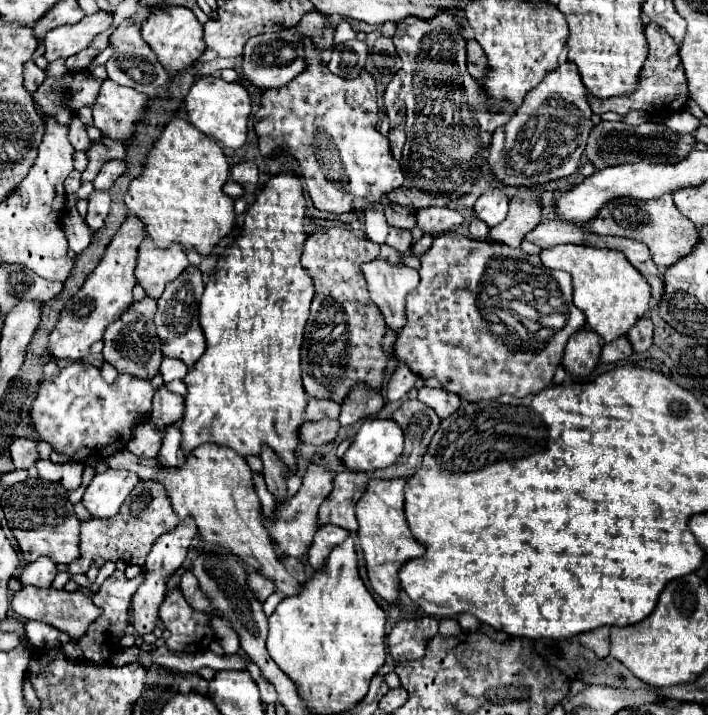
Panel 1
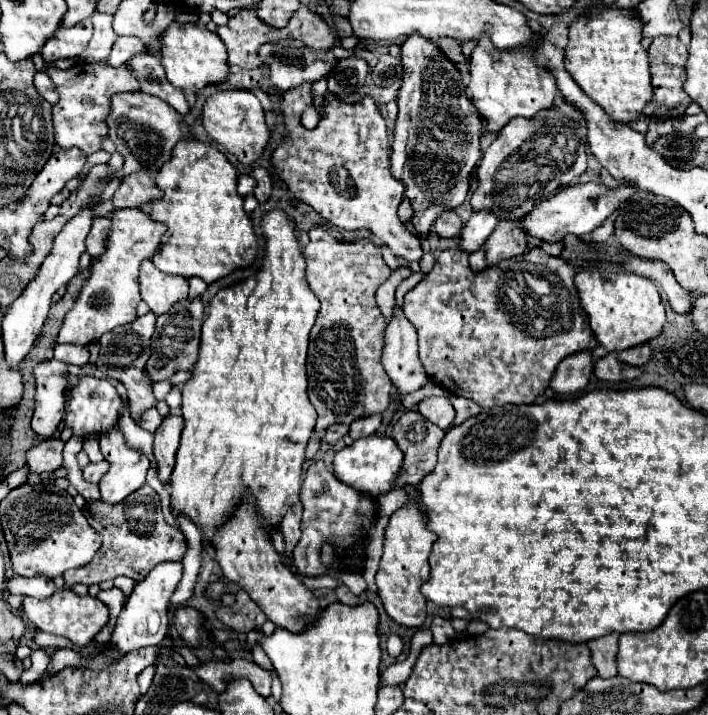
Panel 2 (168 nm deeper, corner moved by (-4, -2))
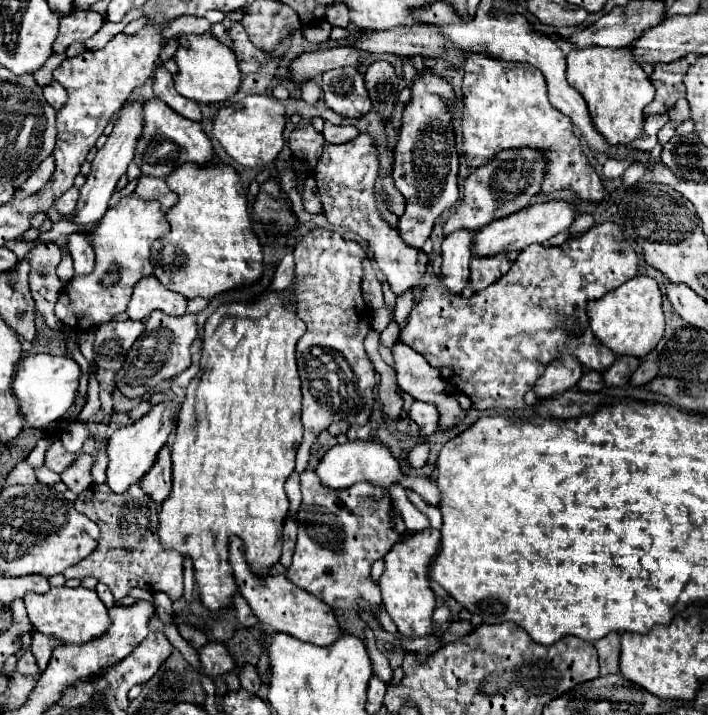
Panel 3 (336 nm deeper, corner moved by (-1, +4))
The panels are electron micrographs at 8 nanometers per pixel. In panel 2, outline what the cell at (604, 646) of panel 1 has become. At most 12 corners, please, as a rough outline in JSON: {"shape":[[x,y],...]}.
{"shape":[[618,632],[590,640],[600,678],[616,674]]}

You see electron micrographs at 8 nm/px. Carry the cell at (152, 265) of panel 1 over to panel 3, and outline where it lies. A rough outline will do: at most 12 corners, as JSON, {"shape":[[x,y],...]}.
{"shape":[[145,276],[133,288],[127,314],[145,320],[155,308],[179,316],[187,298]]}

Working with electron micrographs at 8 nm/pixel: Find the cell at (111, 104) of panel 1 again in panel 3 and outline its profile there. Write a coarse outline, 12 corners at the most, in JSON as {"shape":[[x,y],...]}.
{"shape":[[151,98],[133,162],[165,178],[215,152],[199,122]]}

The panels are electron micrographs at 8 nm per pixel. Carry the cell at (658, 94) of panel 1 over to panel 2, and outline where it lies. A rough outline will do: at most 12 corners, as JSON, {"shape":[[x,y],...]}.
{"shape":[[674,36],[648,48],[654,100],[648,118],[678,118],[684,92],[688,48]]}

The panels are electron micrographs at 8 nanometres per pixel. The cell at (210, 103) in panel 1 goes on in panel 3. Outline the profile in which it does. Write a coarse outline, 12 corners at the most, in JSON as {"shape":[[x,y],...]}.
{"shape":[[249,94],[219,108],[213,136],[243,166],[283,148],[285,106]]}

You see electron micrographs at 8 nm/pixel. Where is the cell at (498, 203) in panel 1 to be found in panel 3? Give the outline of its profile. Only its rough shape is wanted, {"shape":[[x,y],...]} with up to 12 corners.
{"shape":[[473,230],[443,240],[443,276],[451,292],[469,278]]}

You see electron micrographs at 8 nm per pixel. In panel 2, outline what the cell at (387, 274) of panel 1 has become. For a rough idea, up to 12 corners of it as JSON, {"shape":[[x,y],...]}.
{"shape":[[402,310],[386,326],[382,366],[410,394],[428,376]]}

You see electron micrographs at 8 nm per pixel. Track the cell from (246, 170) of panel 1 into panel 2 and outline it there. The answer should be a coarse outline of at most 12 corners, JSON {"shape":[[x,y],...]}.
{"shape":[[266,168],[252,172],[258,186],[254,194],[260,202],[266,202],[272,192],[272,180]]}

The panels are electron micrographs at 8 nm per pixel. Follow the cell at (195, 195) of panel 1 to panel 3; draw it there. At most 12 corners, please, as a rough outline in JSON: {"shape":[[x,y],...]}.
{"shape":[[175,168],[153,274],[185,298],[263,272],[239,174]]}

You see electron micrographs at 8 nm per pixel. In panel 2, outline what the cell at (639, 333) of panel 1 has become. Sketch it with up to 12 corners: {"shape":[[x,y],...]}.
{"shape":[[650,344],[618,352],[628,366],[644,366],[650,358]]}

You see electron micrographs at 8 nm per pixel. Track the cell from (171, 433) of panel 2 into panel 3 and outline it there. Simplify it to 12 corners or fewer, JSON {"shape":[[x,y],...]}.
{"shape":[[169,446],[139,486],[161,504],[171,492]]}

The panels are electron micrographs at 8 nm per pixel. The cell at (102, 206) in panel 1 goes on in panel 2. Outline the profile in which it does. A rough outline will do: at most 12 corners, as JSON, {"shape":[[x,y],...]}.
{"shape":[[110,218],[94,220],[86,238],[86,252],[92,258],[104,254]]}

